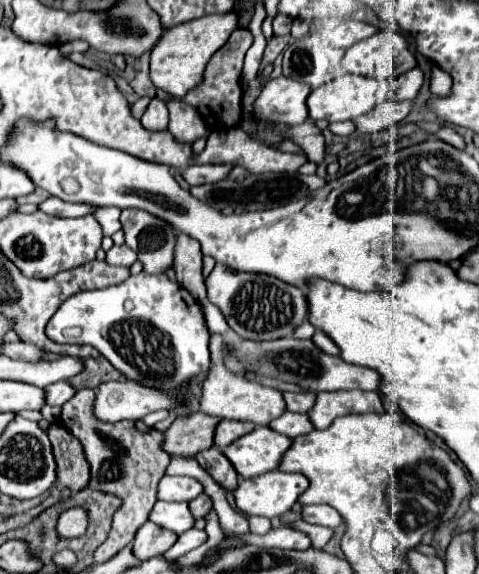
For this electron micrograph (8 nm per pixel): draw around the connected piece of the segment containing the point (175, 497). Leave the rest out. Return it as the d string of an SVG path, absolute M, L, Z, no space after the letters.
M165 475L159 481L159 489L157 489L157 499L159 501L193 501L199 493L203 493L203 485L193 479L193 477L185 477L185 475Z

